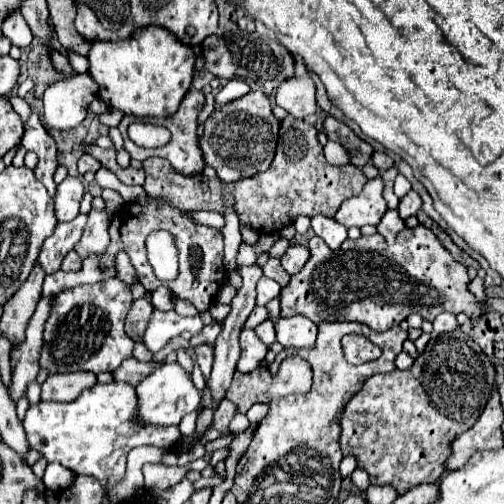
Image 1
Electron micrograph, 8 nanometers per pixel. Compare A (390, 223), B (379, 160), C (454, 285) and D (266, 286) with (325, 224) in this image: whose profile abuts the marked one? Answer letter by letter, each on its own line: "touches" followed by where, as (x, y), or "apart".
A: apart
B: apart
C: touches (328, 245)
D: apart

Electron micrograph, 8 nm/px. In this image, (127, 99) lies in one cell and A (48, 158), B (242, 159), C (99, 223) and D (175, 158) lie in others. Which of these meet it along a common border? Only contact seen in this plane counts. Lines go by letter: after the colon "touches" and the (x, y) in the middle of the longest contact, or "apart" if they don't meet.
A: apart
B: apart
C: apart
D: touches (175, 110)

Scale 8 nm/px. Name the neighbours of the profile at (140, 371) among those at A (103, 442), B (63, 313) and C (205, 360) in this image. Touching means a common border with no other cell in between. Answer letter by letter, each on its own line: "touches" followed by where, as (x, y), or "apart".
A: touches (125, 382)
B: touches (120, 363)
C: apart

